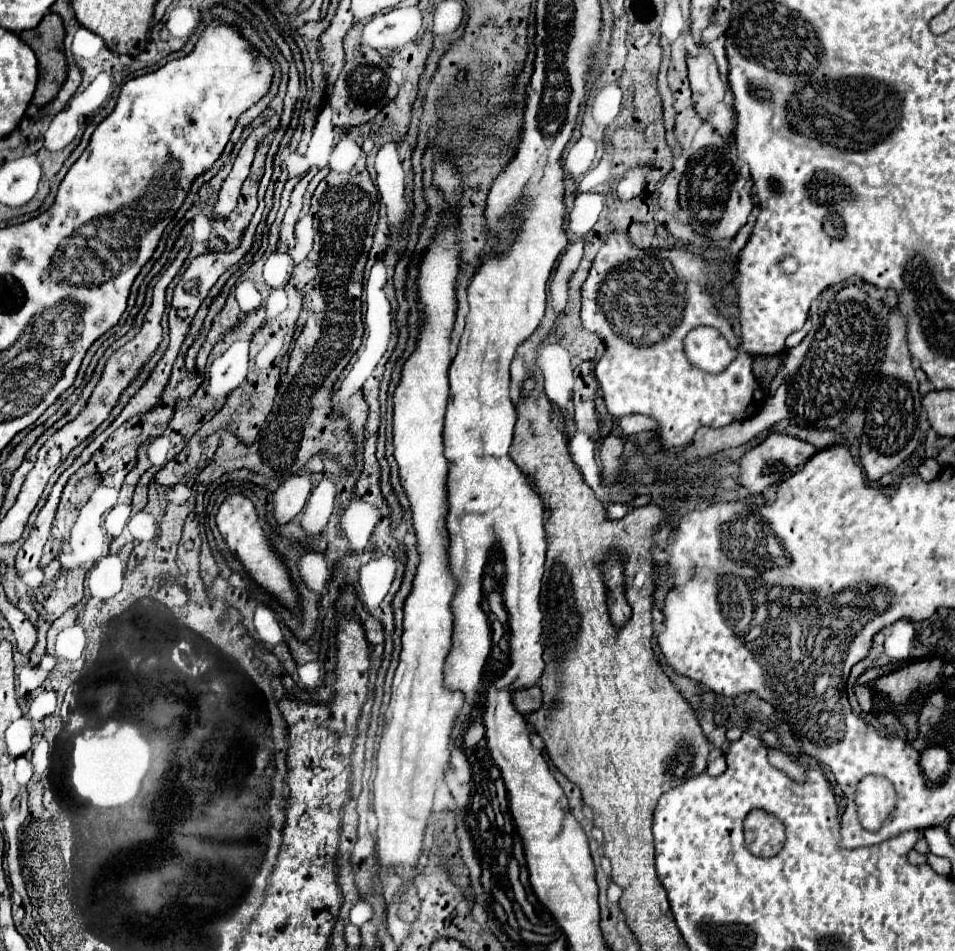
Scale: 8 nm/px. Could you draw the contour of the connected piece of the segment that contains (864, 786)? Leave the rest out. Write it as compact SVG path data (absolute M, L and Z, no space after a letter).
M868 775L858 783L854 801L862 827L877 832L894 809L896 793L886 777Z

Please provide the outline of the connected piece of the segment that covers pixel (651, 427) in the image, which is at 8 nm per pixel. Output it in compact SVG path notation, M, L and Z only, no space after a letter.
M626 415L620 419L620 429L626 435L634 435L634 433L642 433L642 431L656 431L658 423L646 415Z

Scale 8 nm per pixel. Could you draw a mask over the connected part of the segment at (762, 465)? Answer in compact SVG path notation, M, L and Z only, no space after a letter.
M772 433L760 445L752 447L750 451L746 451L742 455L740 471L738 471L738 485L746 487L752 495L762 493L766 487L770 487L778 481L784 481L788 477L788 469L804 465L814 453L816 453L816 447L806 441L794 439L794 437L782 435L782 433Z

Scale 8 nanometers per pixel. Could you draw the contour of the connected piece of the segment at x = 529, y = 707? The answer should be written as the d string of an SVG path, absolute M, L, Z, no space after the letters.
M538 685L518 691L514 695L514 705L518 711L522 711L524 715L528 715L530 711L538 711L538 707L542 707L542 691Z

